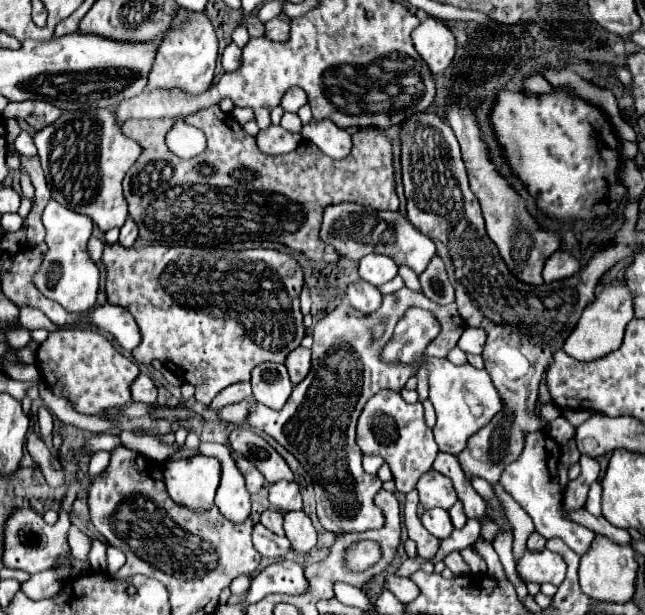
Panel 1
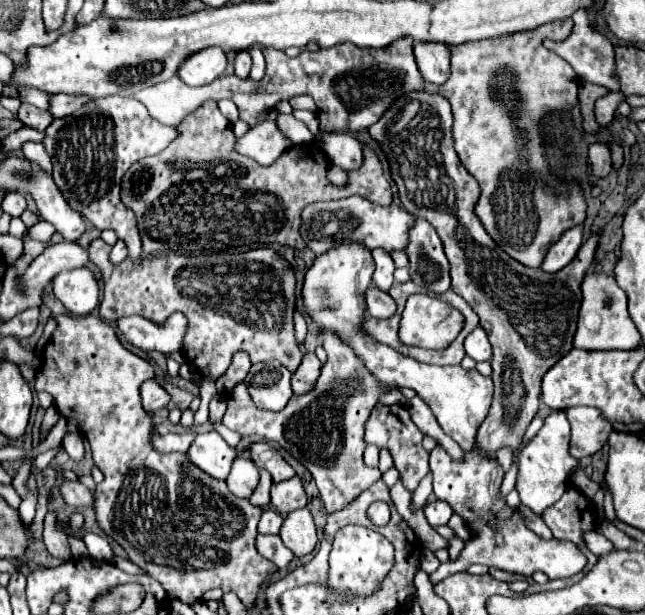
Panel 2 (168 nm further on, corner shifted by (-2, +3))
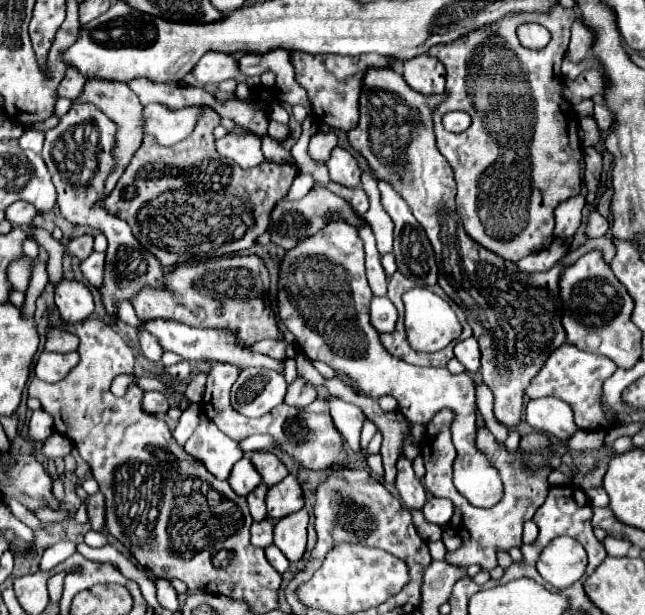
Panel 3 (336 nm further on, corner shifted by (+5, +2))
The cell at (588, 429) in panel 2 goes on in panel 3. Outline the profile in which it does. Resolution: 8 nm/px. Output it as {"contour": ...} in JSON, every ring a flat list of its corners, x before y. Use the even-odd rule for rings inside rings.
{"contour":[[553,396,529,400,525,404,523,420,537,432,543,432,547,436,555,436,559,440,567,440,575,430,573,412,571,408]]}

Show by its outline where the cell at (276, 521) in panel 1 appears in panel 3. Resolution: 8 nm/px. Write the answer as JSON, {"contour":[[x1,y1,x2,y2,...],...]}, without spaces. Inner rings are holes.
{"contour":[[271,520,253,522,253,526,251,526,251,542,257,548,265,548,265,546,273,544,273,524,271,524]]}

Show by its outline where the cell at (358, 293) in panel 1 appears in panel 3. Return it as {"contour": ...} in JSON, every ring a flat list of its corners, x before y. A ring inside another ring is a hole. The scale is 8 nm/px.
{"contour":[[373,298,371,302,371,324,381,334,393,332,397,322,397,308,389,298]]}

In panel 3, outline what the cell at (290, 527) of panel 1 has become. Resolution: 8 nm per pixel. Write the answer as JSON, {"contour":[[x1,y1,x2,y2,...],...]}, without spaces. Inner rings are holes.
{"contour":[[305,508,281,518,275,524,275,546,287,556,289,562,301,560,307,546,307,524,309,514]]}

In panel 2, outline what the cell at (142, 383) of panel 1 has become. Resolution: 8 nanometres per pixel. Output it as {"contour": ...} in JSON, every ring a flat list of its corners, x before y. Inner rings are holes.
{"contour":[[156,379,144,381,144,385,140,387,140,393,142,393,142,405,144,405,144,409,146,409,148,413,166,407,168,401,170,401,168,393,158,385]]}

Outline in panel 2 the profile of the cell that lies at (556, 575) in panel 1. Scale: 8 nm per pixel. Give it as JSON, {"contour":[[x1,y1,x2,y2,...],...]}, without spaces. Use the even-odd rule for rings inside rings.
{"contour":[[436,447,430,453,430,471,434,477,436,499,450,503,450,507,466,519,466,523,474,535,466,541,466,547,462,549,462,553,456,561,442,563,430,575,432,585,440,583,442,579,446,579,454,573,466,571,466,567,472,563,482,563,488,567,494,565,498,569,520,573,524,577,530,577,532,573,542,571,550,579,566,579,584,569,586,557,574,543,555,538,540,539,524,525,518,509,506,507,506,501,500,499,500,495,498,495,498,487,502,483,504,473,498,467,496,459,490,459,490,457,482,455,480,451,472,449,466,453,464,463,456,463,450,459,450,455,442,447]]}

